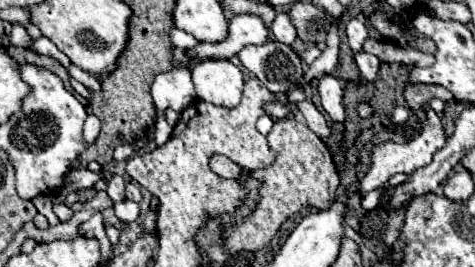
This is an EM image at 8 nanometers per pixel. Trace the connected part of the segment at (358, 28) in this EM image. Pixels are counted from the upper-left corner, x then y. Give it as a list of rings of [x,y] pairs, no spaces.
[[[356,17],[354,19],[350,19],[348,21],[348,25],[346,25],[346,35],[348,35],[348,43],[350,43],[350,47],[352,47],[352,51],[354,53],[358,53],[358,51],[362,51],[362,43],[366,41],[366,27],[364,27],[364,23],[362,21],[358,21]]]

